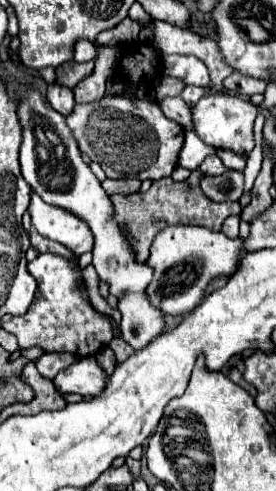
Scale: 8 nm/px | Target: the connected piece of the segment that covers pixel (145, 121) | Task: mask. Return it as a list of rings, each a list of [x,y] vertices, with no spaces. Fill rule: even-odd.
[[[106,95],[96,103],[76,105],[66,125],[74,133],[78,147],[92,161],[100,163],[110,179],[162,179],[170,177],[184,143],[184,129],[168,119],[156,103],[134,101],[122,95]]]

